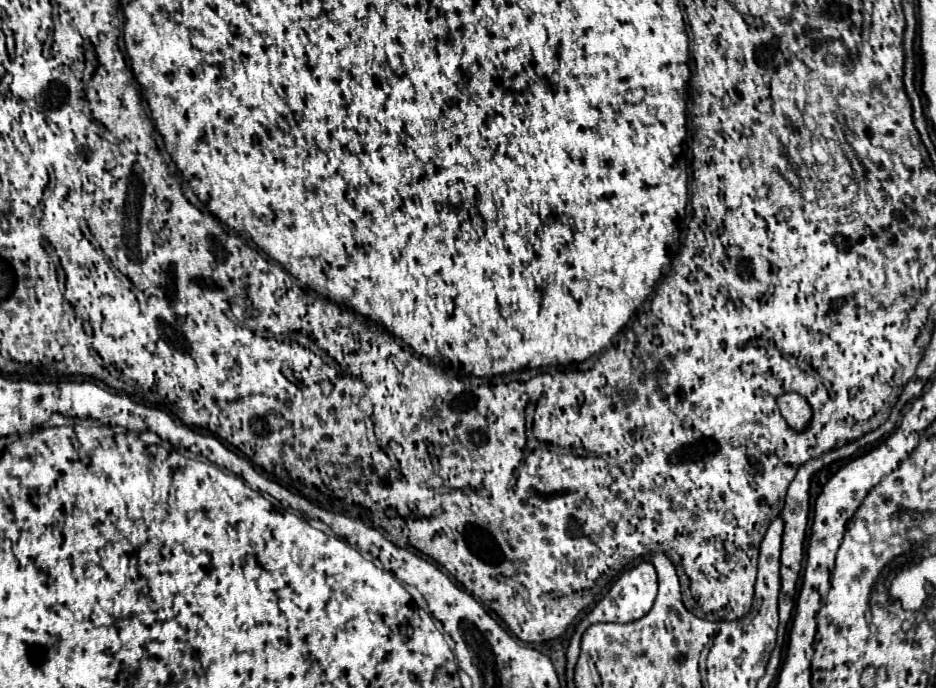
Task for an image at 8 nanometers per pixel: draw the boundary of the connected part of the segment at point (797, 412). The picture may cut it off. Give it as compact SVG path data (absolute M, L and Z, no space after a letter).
M794 392L782 394L778 398L778 408L780 408L782 416L786 418L786 422L796 430L804 430L812 418L812 408L806 402L806 398L802 398L800 394L794 394Z

